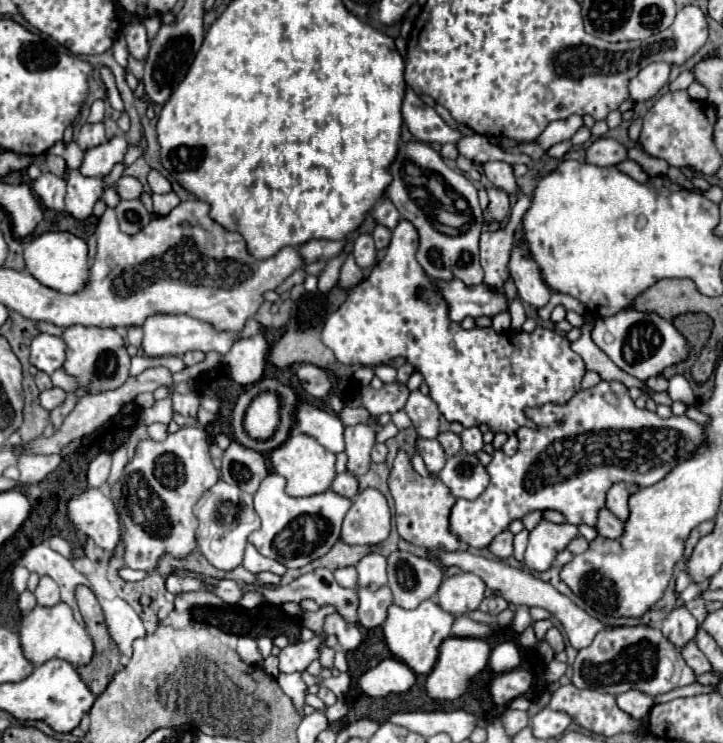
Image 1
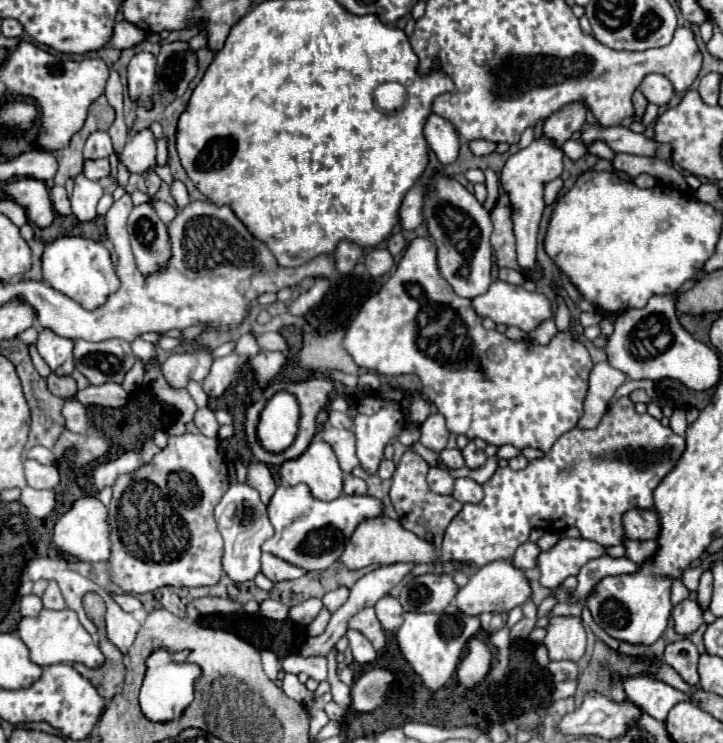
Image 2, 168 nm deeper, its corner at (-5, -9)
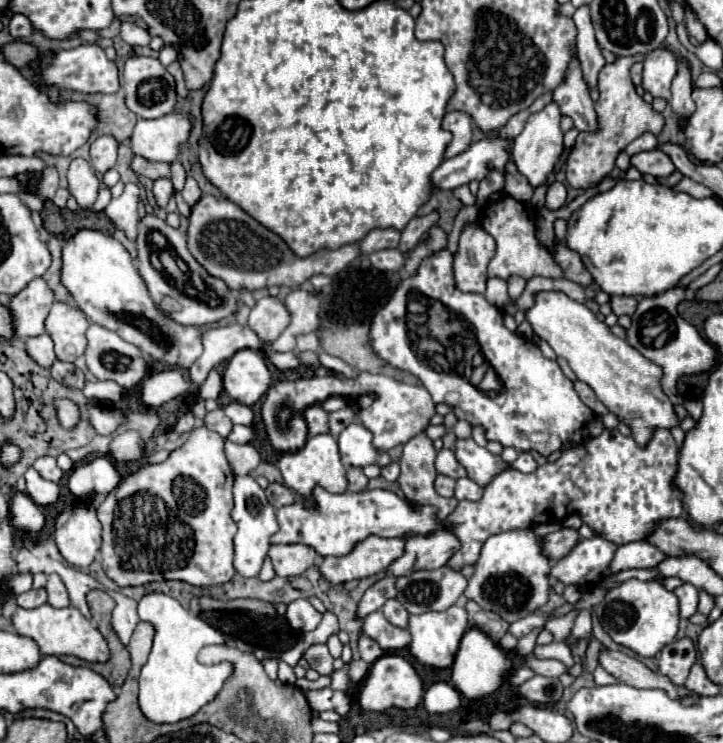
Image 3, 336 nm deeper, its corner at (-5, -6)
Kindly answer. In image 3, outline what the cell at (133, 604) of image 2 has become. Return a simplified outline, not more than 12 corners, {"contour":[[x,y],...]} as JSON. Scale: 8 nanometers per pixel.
{"contour":[[166,594],[138,602],[156,628],[140,710],[180,722],[214,700],[232,666],[202,666],[226,638]]}

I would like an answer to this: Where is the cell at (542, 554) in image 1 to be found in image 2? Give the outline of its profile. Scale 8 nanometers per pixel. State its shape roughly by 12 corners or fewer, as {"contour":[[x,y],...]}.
{"contour":[[562,537],[540,553],[540,583],[556,589],[606,549]]}

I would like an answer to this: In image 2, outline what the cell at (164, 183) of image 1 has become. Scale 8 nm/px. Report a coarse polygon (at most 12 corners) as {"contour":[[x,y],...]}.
{"contour":[[174,181],[170,191],[182,209],[190,203],[188,189],[182,181]]}

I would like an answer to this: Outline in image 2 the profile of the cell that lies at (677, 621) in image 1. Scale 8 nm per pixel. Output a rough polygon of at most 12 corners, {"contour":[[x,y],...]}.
{"contour":[[684,599],[672,609],[676,633],[688,637],[702,625],[702,609]]}

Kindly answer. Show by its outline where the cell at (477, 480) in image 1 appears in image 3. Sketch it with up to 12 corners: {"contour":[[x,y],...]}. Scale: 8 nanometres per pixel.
{"contour":[[468,476],[456,480],[456,500],[480,500],[484,488]]}

